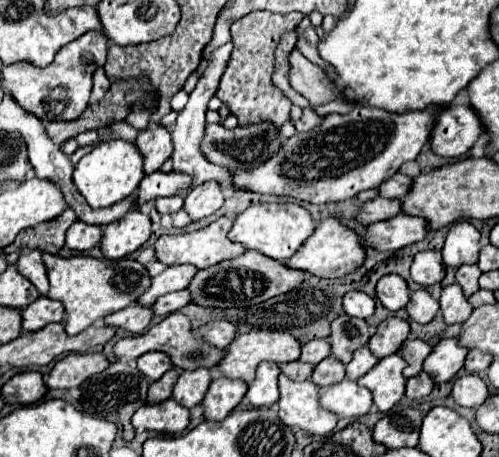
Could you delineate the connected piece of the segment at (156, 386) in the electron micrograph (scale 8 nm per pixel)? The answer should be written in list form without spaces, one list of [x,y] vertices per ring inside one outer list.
[[[176,369],[164,373],[158,381],[154,381],[148,389],[148,405],[156,405],[156,403],[162,403],[162,401],[170,399],[176,381],[178,381],[178,371]]]

